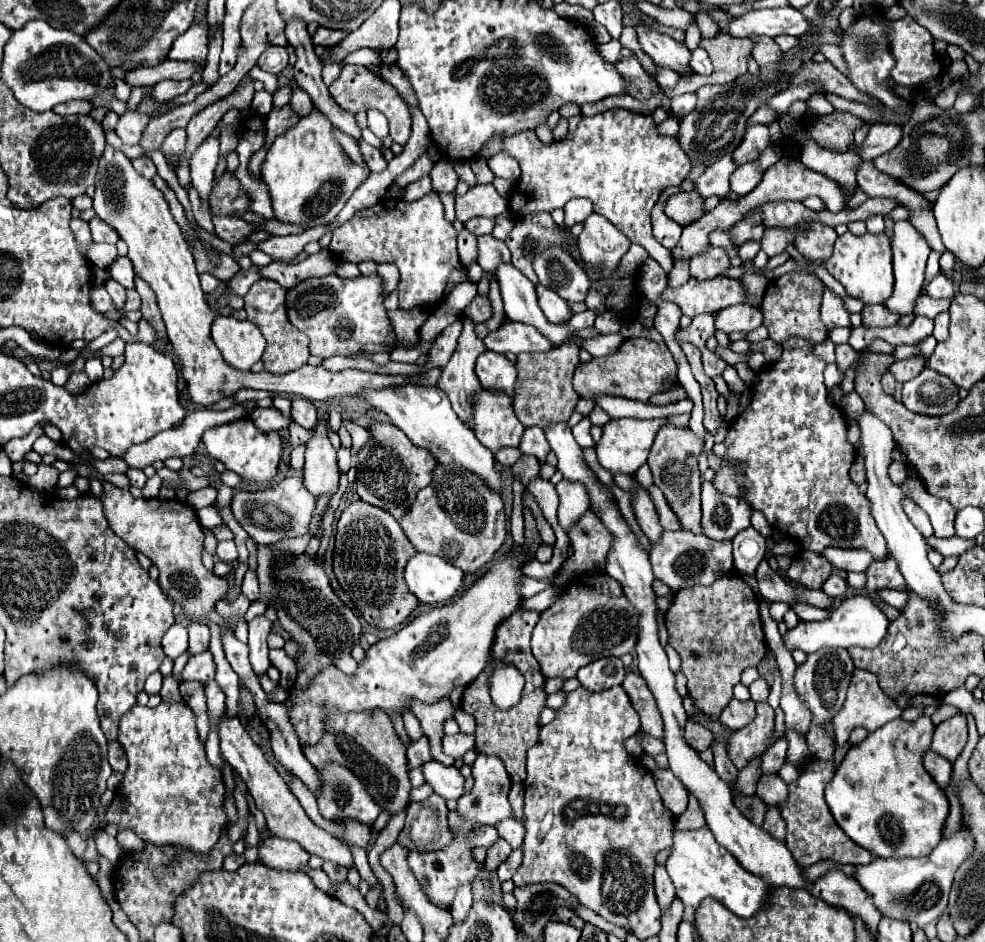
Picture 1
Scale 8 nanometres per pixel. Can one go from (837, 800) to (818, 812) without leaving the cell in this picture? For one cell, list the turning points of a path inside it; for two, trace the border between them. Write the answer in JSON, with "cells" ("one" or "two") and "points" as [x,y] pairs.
{"cells":"two","points":[[837,767],[832,781],[825,789],[827,805],[830,807],[838,826],[858,846],[869,850],[873,857]]}

